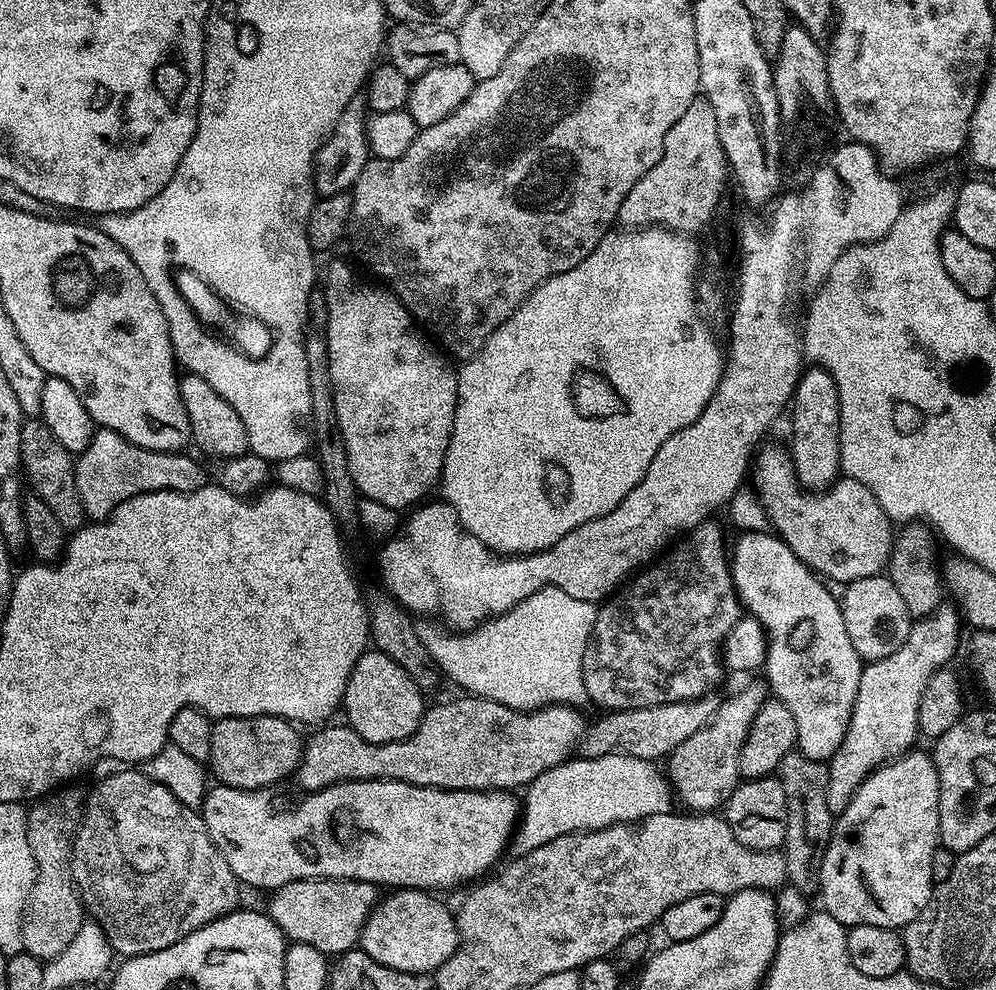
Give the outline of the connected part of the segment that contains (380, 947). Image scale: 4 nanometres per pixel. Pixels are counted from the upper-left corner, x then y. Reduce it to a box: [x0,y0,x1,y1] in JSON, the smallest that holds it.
[359,888,460,974]

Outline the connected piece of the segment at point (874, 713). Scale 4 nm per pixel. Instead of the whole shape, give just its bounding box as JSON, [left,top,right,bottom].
[826,603,962,817]

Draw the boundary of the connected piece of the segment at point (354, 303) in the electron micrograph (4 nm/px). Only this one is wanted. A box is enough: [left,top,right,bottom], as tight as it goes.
[322,260,457,510]

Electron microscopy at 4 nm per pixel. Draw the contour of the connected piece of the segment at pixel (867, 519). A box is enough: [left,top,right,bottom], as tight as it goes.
[750,444,894,586]

